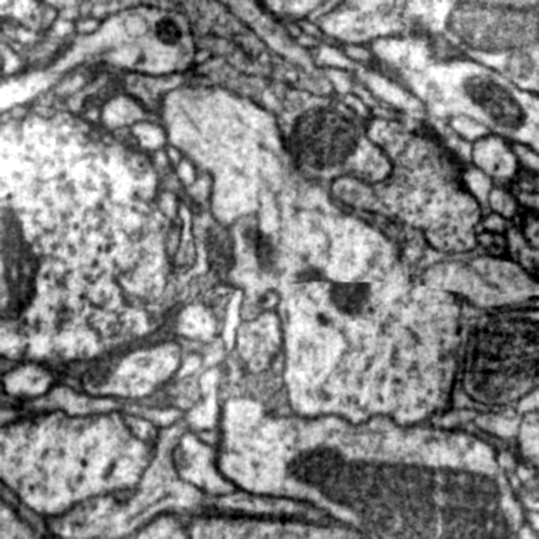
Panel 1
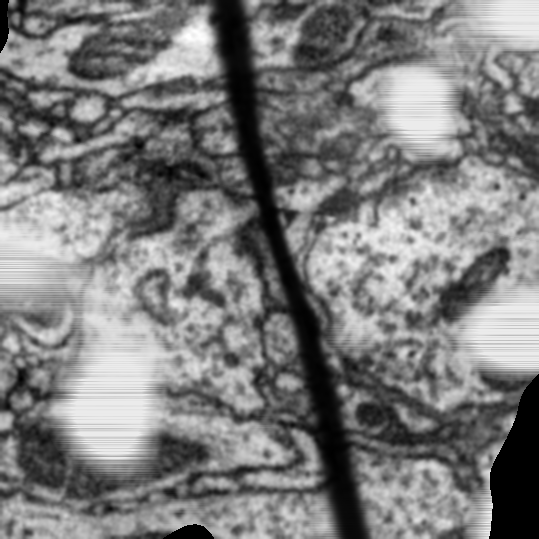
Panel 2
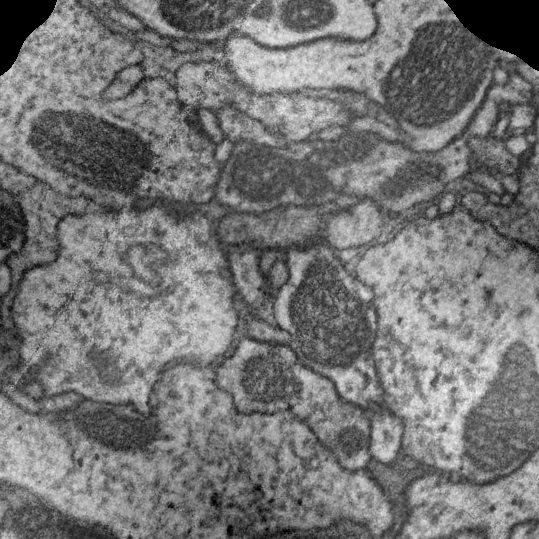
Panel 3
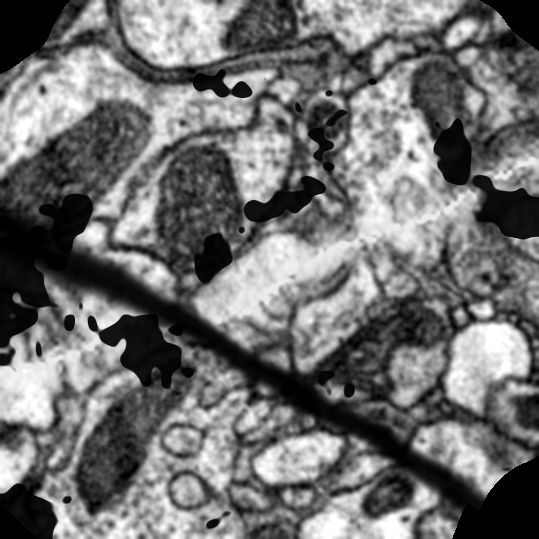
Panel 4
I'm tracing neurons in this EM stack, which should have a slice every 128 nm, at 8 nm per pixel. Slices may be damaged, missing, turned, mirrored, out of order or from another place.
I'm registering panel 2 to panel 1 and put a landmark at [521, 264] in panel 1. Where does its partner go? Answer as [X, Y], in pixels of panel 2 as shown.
[6, 202]

